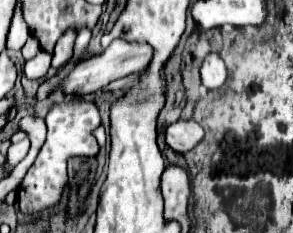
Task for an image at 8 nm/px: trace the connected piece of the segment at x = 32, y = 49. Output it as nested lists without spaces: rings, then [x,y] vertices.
[[[30,36],[25,45],[22,47],[21,52],[25,60],[29,60],[34,57],[40,50],[39,41],[34,37]]]

